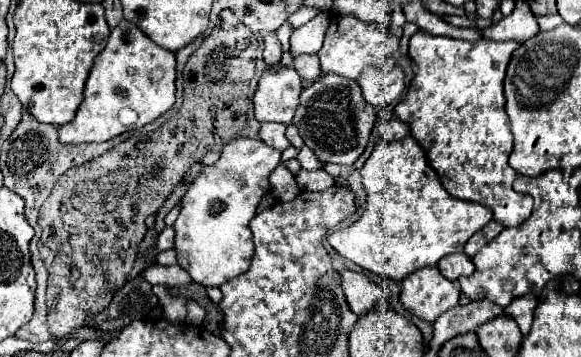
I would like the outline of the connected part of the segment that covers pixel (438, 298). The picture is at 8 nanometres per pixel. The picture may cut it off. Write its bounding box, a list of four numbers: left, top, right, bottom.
[401,267,459,323]

